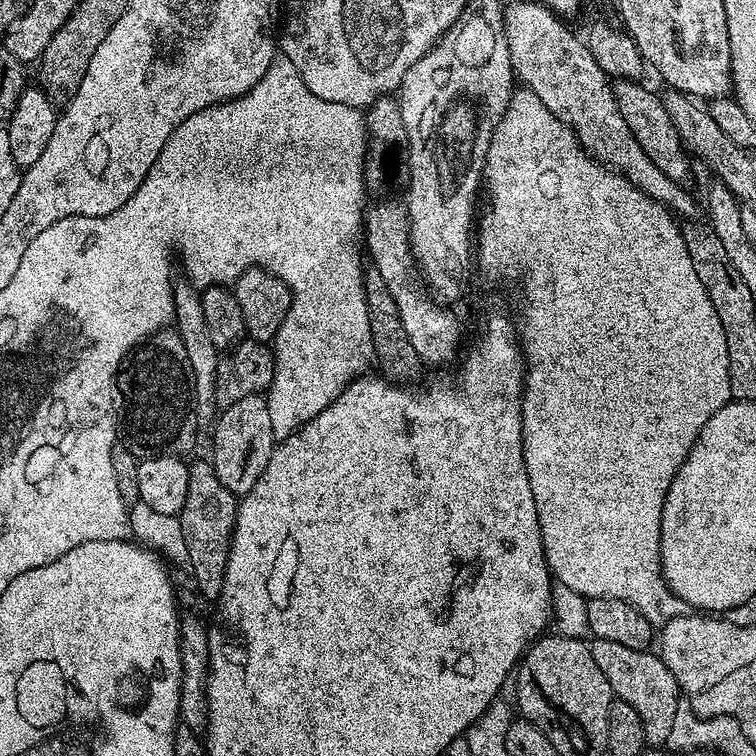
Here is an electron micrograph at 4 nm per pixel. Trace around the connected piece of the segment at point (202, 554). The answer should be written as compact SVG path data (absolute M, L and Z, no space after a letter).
M211 459L191 461L188 464L190 482L186 485L186 503L178 517L184 552L192 574L196 578L196 588L212 602L219 601L224 567L232 545L232 531L236 528L237 493L226 490L222 482L218 482L218 474L212 468Z

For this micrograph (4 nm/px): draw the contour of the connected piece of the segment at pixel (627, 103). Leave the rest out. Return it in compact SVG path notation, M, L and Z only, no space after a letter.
M616 80L612 84L618 114L622 114L622 122L630 126L630 134L634 134L638 146L646 150L650 162L654 162L654 166L658 166L658 170L662 170L662 174L666 174L666 178L670 178L675 184L687 185L693 164L690 153L685 148L678 130L674 130L674 122L670 122L670 114L666 114L663 99L659 95L655 96L650 89L643 88L642 85L643 83L635 80Z

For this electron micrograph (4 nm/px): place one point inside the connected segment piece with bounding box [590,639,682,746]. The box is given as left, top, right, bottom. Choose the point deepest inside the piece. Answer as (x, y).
(640, 678)

